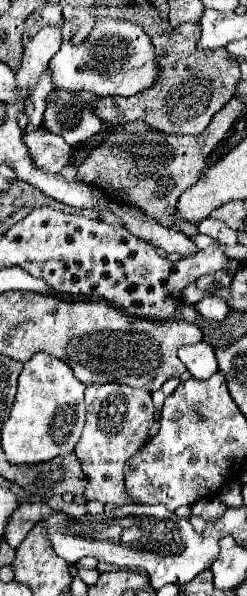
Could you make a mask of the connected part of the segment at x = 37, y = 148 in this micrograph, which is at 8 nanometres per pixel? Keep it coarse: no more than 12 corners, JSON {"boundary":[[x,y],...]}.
{"boundary":[[24,128],[34,164],[60,172],[72,156],[60,136],[46,128]]}

